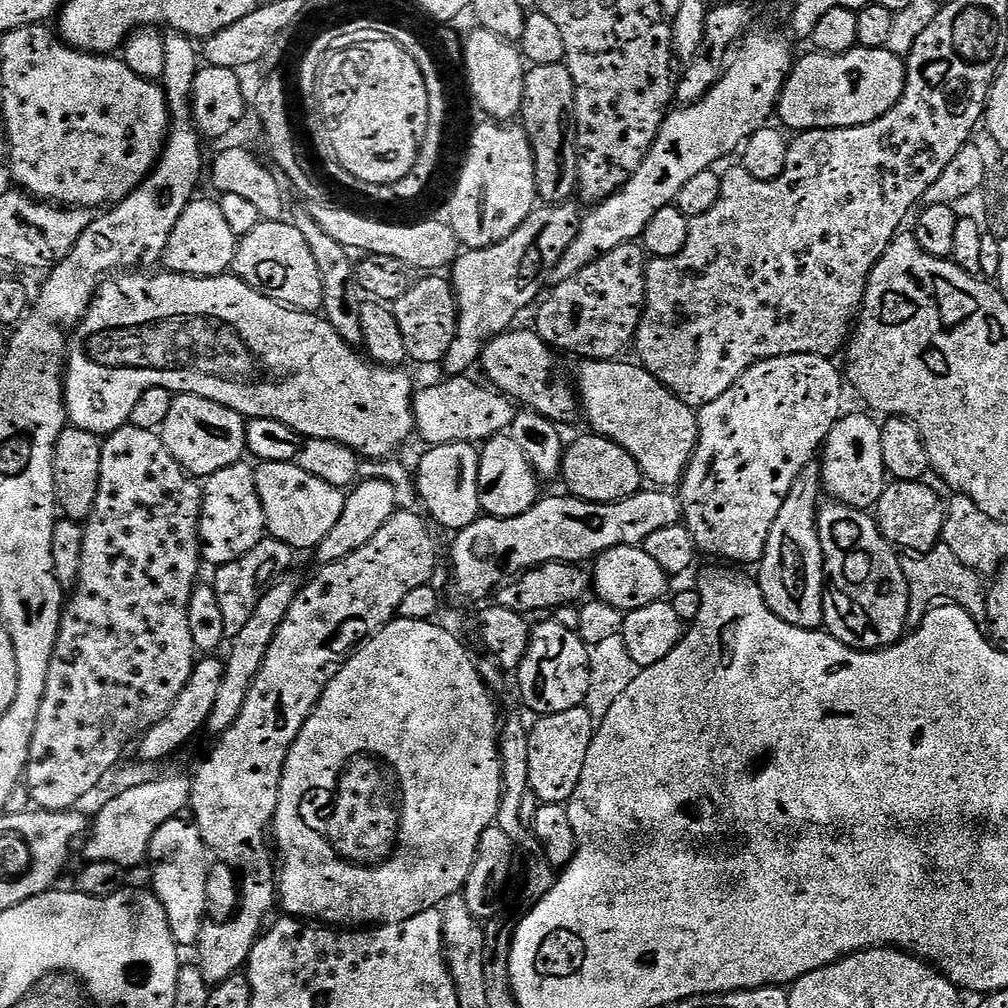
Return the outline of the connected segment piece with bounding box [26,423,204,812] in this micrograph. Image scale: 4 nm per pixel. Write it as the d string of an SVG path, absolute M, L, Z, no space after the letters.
M127 423L103 437L100 446L100 469L98 470L98 494L83 525L82 566L76 575L74 591L67 601L64 617L60 620L58 642L54 646L54 658L50 658L50 678L46 678L46 694L42 698L42 710L38 710L38 726L34 726L34 738L30 742L30 758L26 773L26 788L32 795L37 809L46 812L67 812L75 809L83 796L88 796L104 780L104 775L119 762L128 748L128 743L144 735L159 720L166 718L170 706L182 694L190 674L196 669L198 653L194 638L190 638L190 594L195 590L202 565L200 543L200 516L204 513L204 489L176 461L174 454L166 450L166 442L159 431L142 430Z

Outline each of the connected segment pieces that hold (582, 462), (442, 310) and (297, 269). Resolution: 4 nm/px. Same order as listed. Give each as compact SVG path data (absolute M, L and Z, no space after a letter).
M587 434L564 449L562 481L569 493L588 503L619 504L645 487L646 479L638 462L620 445L604 436Z
M428 274L417 279L402 298L394 302L398 326L402 329L402 342L406 342L406 354L411 363L436 364L444 360L457 343L456 331L460 325L460 307L456 304L456 291L440 274Z
M266 220L254 226L250 234L239 237L231 271L266 298L276 300L279 304L286 304L298 312L319 313L323 309L322 278L318 274L318 266L314 263L314 254L310 254L310 246L306 246L306 238L302 238L295 223L284 220Z

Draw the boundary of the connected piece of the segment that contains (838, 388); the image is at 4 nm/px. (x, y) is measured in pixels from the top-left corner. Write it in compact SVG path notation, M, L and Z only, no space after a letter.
M794 354L793 356L779 356L778 358L770 358L769 360L763 360L758 362L754 366L750 366L750 370L746 370L746 374L742 374L742 378L738 378L738 382L734 382L734 386L730 386L730 390L726 390L726 394L722 394L722 398L714 398L714 402L710 402L702 409L699 409L696 421L698 422L698 442L696 448L693 450L693 454L689 459L688 468L684 471L684 476L681 477L678 485L678 499L680 503L680 510L682 513L682 523L685 528L690 530L690 534L694 538L697 549L701 553L704 552L708 556L717 556L717 561L727 562L732 566L748 566L744 564L752 564L752 566L759 565L760 559L764 557L764 551L766 550L766 542L768 541L768 535L770 530L774 526L774 518L778 518L778 510L782 510L782 502L786 502L786 494L790 494L790 486L794 486L794 478L798 478L798 474L802 474L802 470L807 464L813 463L817 459L818 453L823 449L824 440L830 434L832 427L839 422L842 415L842 409L840 407L844 404L844 388L846 392L846 384L842 379L842 372L832 365L833 361L827 356L815 356L814 354Z

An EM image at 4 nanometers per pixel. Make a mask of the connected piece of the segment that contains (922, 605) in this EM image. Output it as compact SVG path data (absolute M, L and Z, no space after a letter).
M936 544L929 552L904 552L900 565L908 583L908 628L919 626L925 614L934 606L957 604L974 622L984 626L988 622L988 593L985 577L964 566L948 545Z

